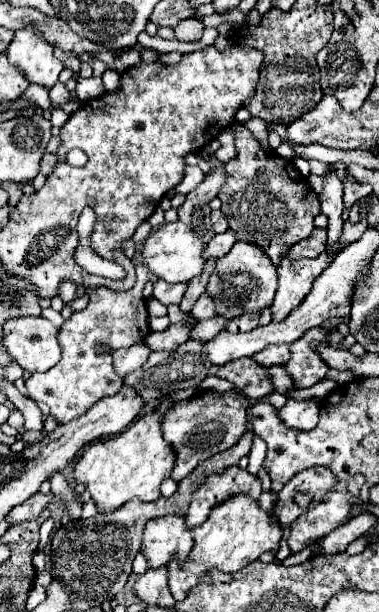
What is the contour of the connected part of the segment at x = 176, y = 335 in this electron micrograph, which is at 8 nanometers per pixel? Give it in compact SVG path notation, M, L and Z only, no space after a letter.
M189 316L187 322L169 324L169 328L163 330L163 332L149 332L147 344L149 344L151 350L173 350L179 344L183 344L185 340L189 340L191 330L195 326L197 326L197 320L193 316Z

